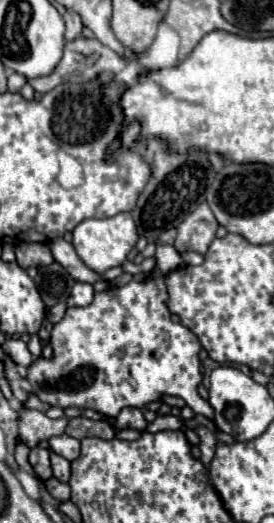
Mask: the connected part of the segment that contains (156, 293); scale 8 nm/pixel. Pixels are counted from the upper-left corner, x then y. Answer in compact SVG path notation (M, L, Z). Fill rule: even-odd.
M165 276L147 278L145 282L133 280L121 288L95 292L93 302L85 308L67 308L63 320L57 322L51 332L49 342L53 348L53 360L35 360L27 370L33 394L51 406L91 408L105 418L115 418L127 406L145 408L149 402L157 402L161 396L169 394L183 398L195 414L211 418L211 406L197 392L201 384L201 344L189 328L171 320L163 280Z

